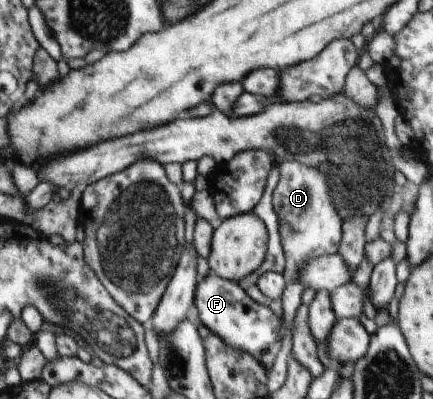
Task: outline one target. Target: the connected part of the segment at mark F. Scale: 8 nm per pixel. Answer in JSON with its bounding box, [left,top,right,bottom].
[195,272,282,358]

